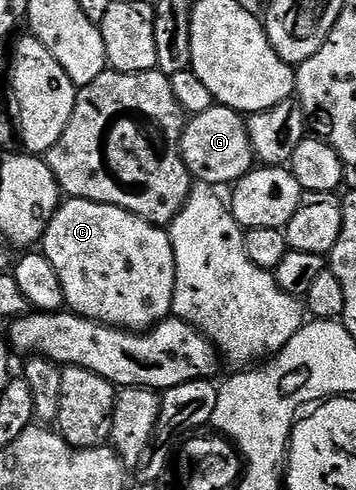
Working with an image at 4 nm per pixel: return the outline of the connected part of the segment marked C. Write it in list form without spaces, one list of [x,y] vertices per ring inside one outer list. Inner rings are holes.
[[[72,197],[64,200],[58,211],[53,215],[49,227],[45,231],[41,242],[41,252],[53,263],[53,271],[57,271],[57,279],[61,279],[61,287],[65,291],[65,305],[72,313],[80,313],[82,317],[88,317],[94,321],[100,321],[106,325],[112,325],[118,329],[129,329],[132,331],[146,331],[158,325],[160,321],[167,320],[172,316],[173,295],[175,294],[175,252],[171,246],[171,234],[166,228],[151,225],[145,219],[125,211],[121,207],[113,207],[105,203],[97,203],[89,199]]]

